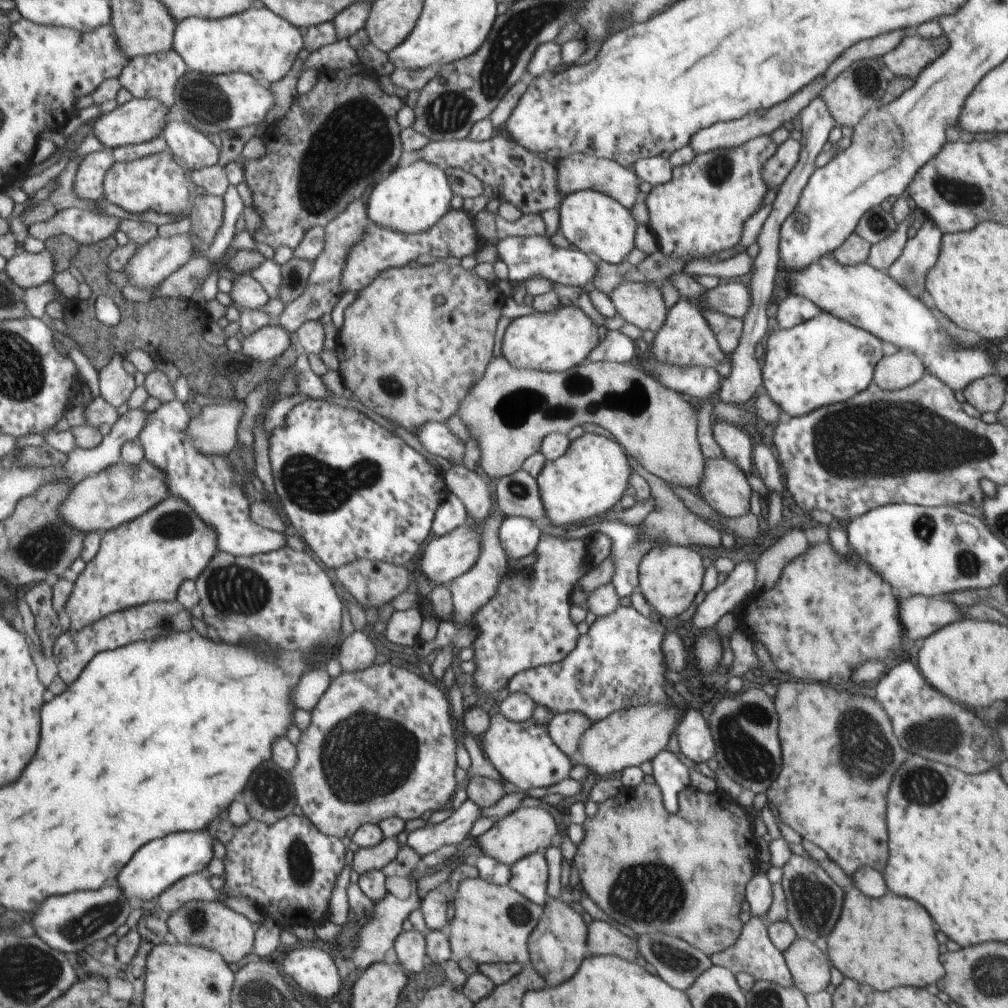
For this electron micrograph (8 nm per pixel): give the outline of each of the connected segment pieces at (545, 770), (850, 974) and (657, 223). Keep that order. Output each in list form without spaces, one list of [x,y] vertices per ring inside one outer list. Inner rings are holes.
[[[494,714],[488,731],[482,740],[483,754],[492,766],[500,773],[503,781],[510,789],[528,791],[531,788],[548,788],[569,778],[575,761],[568,758],[548,736],[546,724],[536,724],[528,719],[522,724],[514,724],[506,720],[502,714]]]
[[[856,886],[846,889],[840,919],[828,934],[830,963],[845,978],[888,991],[898,986],[930,986],[944,976],[940,946],[930,914],[914,900],[886,894],[878,900],[866,898]]]
[[[763,135],[752,140],[748,140],[746,144],[738,146],[738,148],[718,148],[717,151],[696,155],[696,158],[694,158],[690,164],[673,168],[672,178],[669,182],[652,187],[650,193],[644,197],[644,201],[648,207],[648,216],[650,217],[650,222],[648,222],[647,226],[649,231],[656,238],[656,242],[658,242],[658,246],[660,247],[662,254],[670,256],[673,259],[688,257],[706,258],[736,246],[740,240],[744,222],[746,222],[746,220],[748,220],[751,216],[754,216],[754,214],[761,209],[762,204],[765,203],[764,196],[767,194],[768,188],[766,182],[764,182],[762,178],[762,166],[764,166],[764,164],[766,164],[766,162],[774,156],[774,152],[776,152],[776,150],[778,150],[778,144],[773,142],[772,136],[770,135]]]

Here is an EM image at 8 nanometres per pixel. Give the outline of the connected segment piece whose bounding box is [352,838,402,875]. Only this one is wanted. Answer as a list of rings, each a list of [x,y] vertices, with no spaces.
[[[384,838],[377,846],[360,848],[354,856],[353,870],[359,875],[373,869],[381,870],[396,858],[401,848],[398,838]]]

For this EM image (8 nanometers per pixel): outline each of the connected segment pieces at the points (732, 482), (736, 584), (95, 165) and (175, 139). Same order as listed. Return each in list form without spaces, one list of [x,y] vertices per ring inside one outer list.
[[[725,457],[705,458],[704,464],[698,496],[726,518],[749,514],[753,490],[744,472]]]
[[[745,560],[736,565],[726,581],[708,593],[704,602],[696,608],[691,624],[696,628],[712,628],[722,616],[734,611],[734,606],[754,590],[757,572],[755,562]]]
[[[110,149],[86,154],[76,172],[74,194],[80,199],[99,200],[103,197],[104,176],[114,164],[114,154]]]
[[[188,120],[167,123],[163,137],[169,154],[184,162],[190,172],[200,170],[204,166],[214,166],[218,162],[218,148]]]

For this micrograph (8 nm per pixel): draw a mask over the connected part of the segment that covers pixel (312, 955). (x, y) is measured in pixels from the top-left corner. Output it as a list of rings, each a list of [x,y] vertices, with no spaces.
[[[316,946],[291,950],[283,962],[284,973],[290,976],[302,991],[318,998],[334,996],[340,990],[337,961]]]

